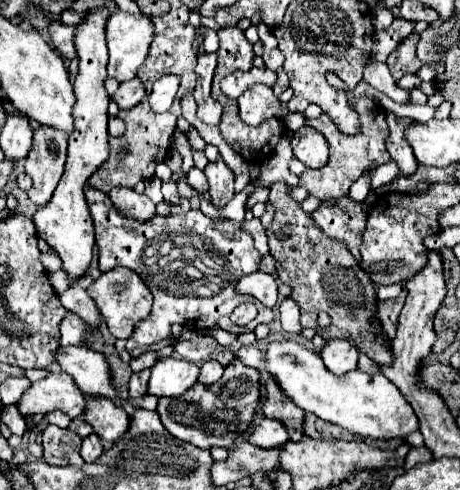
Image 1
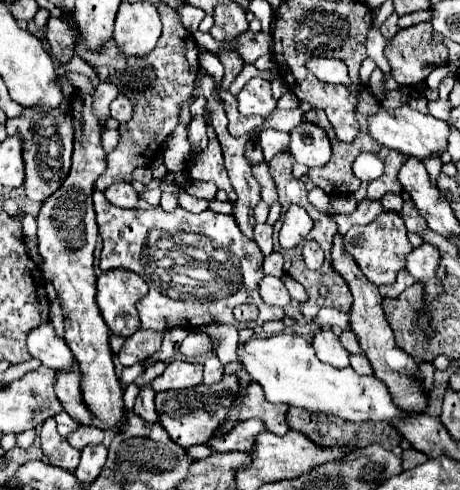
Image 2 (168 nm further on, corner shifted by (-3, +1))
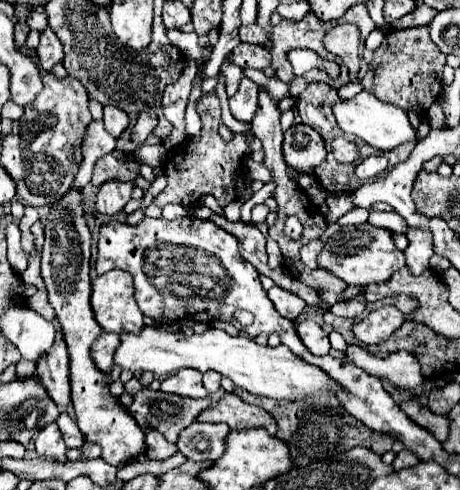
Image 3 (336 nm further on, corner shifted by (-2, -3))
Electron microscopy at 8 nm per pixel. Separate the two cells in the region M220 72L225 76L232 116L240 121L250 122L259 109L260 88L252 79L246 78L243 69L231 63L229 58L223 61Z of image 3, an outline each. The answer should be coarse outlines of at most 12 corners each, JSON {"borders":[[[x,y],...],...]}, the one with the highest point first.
{"borders":[[[223,61],[220,72],[225,76],[226,93],[231,96],[239,91],[246,78],[243,69]],[[242,79],[229,99],[235,119],[250,122],[259,109],[260,88]]]}

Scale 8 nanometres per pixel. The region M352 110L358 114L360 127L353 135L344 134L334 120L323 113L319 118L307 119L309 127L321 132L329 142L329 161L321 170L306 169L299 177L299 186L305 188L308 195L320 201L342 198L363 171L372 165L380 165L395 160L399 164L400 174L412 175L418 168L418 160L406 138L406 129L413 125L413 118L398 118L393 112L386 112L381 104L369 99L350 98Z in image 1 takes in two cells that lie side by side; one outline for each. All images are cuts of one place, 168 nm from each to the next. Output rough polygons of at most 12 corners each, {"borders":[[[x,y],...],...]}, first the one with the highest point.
{"borders":[[[350,98],[360,127],[344,134],[323,113],[307,119],[329,142],[329,161],[299,186],[342,198],[363,171],[389,163],[381,104]],[[386,112],[386,148],[401,175],[412,175],[417,157],[406,138],[413,118]]]}

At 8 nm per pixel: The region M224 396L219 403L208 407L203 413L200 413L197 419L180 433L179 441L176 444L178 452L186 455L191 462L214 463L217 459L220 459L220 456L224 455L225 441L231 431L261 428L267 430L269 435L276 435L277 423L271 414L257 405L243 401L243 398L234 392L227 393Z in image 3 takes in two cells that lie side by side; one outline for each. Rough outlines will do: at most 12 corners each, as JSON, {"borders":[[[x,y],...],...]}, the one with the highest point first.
{"borders":[[[234,392],[205,409],[198,422],[230,431],[261,428],[275,436],[277,423],[263,408]],[[194,421],[179,435],[191,462],[224,455],[226,424]]]}

